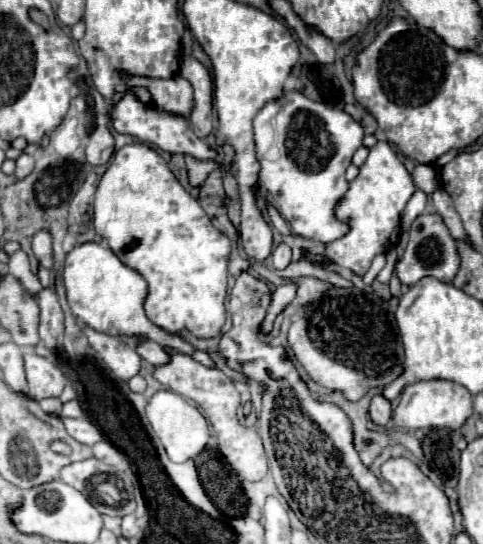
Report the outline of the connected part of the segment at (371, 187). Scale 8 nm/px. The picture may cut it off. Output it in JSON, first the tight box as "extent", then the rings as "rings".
{"extent":[325,142,415,276],"rings":[[[377,142],[369,150],[365,164],[359,168],[359,176],[349,184],[349,190],[335,206],[337,220],[345,222],[349,232],[343,238],[325,244],[325,254],[329,258],[337,258],[337,264],[343,268],[351,268],[357,276],[363,276],[377,254],[395,248],[399,238],[401,212],[413,192],[415,184],[389,142]]]}

